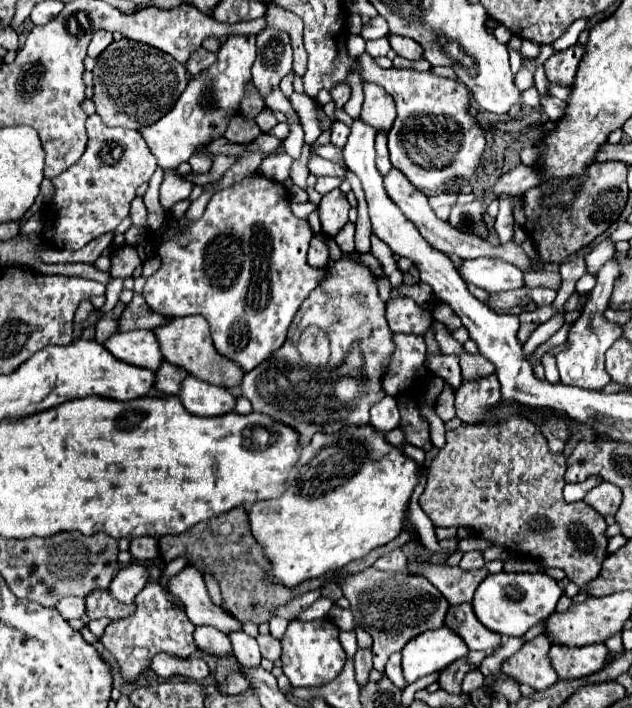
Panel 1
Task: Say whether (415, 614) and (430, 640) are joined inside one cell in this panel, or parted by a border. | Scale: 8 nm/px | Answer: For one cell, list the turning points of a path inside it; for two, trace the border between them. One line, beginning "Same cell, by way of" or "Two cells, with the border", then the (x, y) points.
Two cells, with the border (401, 652), (406, 643), (416, 638), (416, 635), (420, 635), (424, 631), (439, 629), (445, 624)

